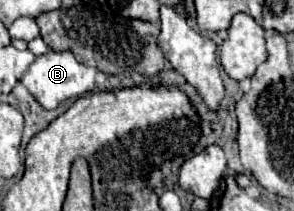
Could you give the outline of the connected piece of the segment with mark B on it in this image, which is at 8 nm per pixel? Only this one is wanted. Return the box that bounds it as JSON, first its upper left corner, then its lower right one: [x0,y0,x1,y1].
[21,51,97,109]

